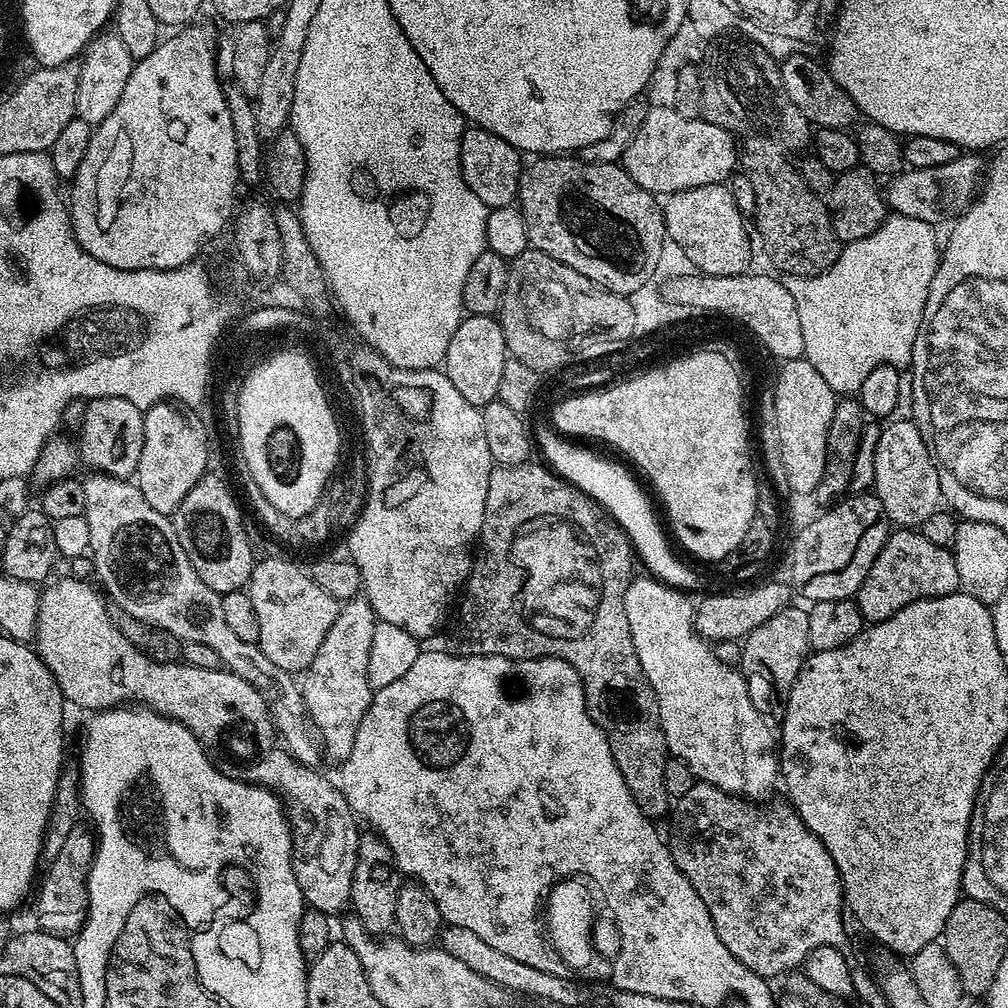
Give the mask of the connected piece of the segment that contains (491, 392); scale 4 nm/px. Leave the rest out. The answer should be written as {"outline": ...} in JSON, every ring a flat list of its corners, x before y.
{"outline":[[465,315,458,330,454,330,454,338,450,338,442,370,450,378,450,382,454,382,458,394,462,394,462,398,466,398,466,402,470,402,475,408,481,409,497,399,502,369,509,359,506,338,497,317]]}

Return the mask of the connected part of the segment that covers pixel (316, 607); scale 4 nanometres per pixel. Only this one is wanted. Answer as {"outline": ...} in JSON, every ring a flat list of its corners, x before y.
{"outline":[[280,556,253,563,246,591,250,602,254,602,254,614,258,614,258,645,262,653,283,670,303,673,338,617,341,601,330,598,305,569,303,572,294,561]]}

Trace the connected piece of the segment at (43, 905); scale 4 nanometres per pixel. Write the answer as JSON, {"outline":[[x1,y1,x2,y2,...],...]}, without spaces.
{"outline":[[80,826,70,830,58,858,47,861,45,868,48,869,45,872,43,869,42,879,35,893,39,931,49,932,51,936,72,938,88,921,88,875,92,869,92,861,96,858,96,840,93,833,88,832,83,832,83,827]]}

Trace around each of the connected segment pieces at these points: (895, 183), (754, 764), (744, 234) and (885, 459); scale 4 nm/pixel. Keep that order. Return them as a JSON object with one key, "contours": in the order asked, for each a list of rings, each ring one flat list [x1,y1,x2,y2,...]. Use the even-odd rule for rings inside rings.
{"contours":[[[962,154,946,166,908,168,891,177,886,184,886,199,889,209,895,215,918,218,933,226,940,226,943,220,955,221,967,210,978,192,978,177,982,172,982,160,976,154]],[[633,577,623,596,626,620,630,625,635,653,642,664,660,707,660,721,668,751,675,759,690,766,693,777,710,786,720,787,747,801,760,802,778,784,778,736,768,720,756,709,753,693,742,672,729,667,713,654,711,643,695,631,695,605,691,597,655,577]],[[723,183,686,188,667,197,663,205,664,231,684,251,697,273,742,274,749,271,752,240,748,237,746,217,740,212,729,189]],[[891,421,887,424,881,429,875,448,875,482,872,488,891,523,900,528,918,528,926,518,939,511,943,499,937,468,915,421]]]}

